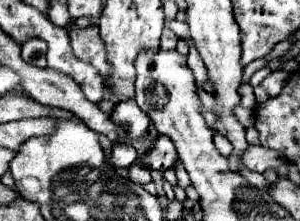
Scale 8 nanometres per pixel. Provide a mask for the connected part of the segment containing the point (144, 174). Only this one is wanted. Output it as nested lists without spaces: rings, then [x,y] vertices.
[[[131,165],[129,167],[129,179],[133,181],[133,183],[139,183],[139,185],[145,185],[145,183],[149,183],[151,181],[151,175],[149,175],[149,171],[145,169],[145,167],[141,167],[141,165]]]

